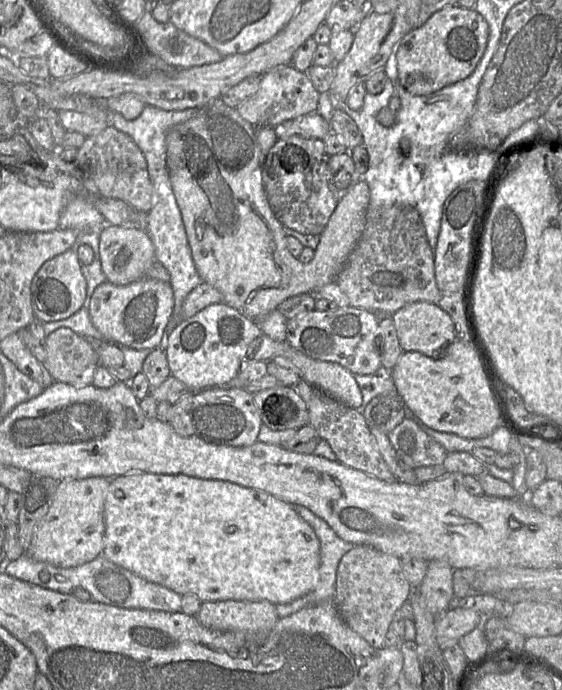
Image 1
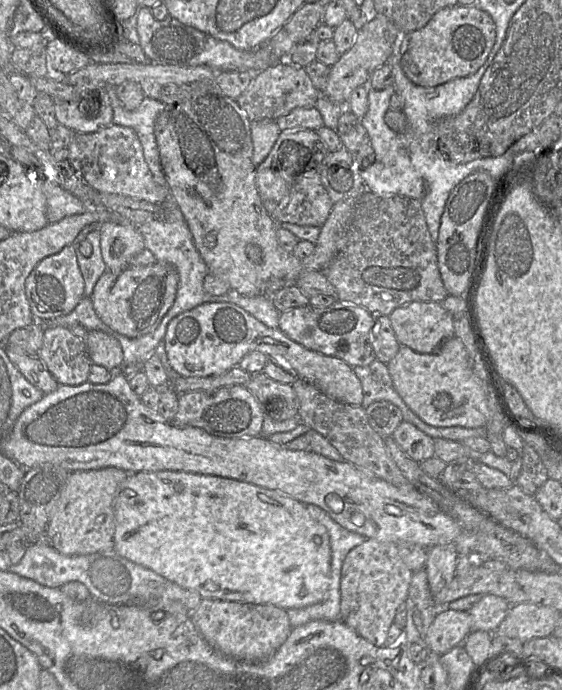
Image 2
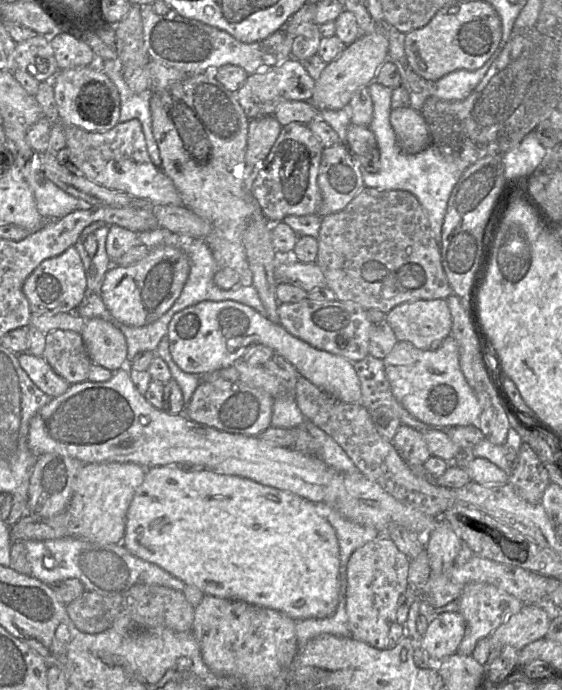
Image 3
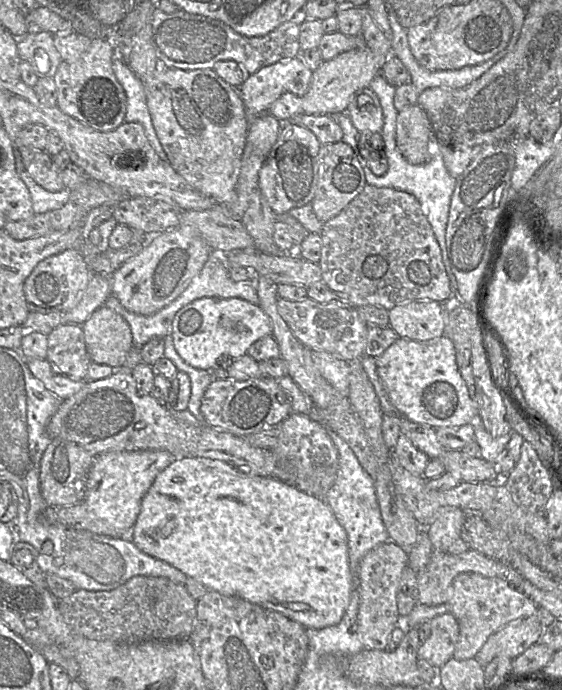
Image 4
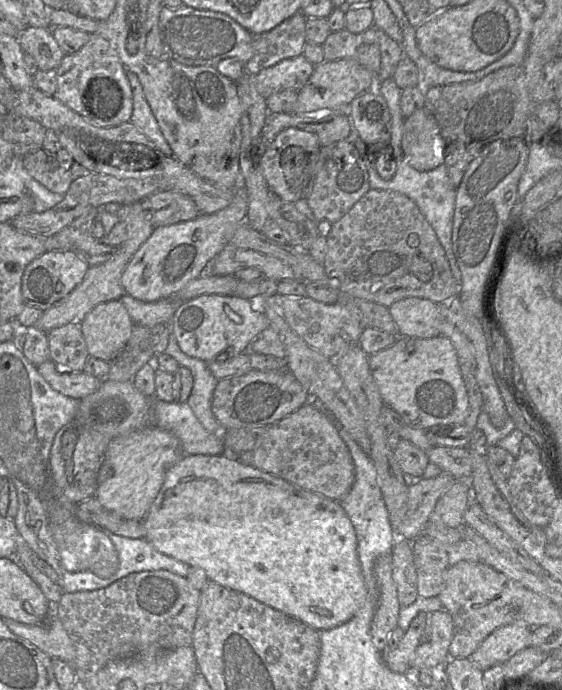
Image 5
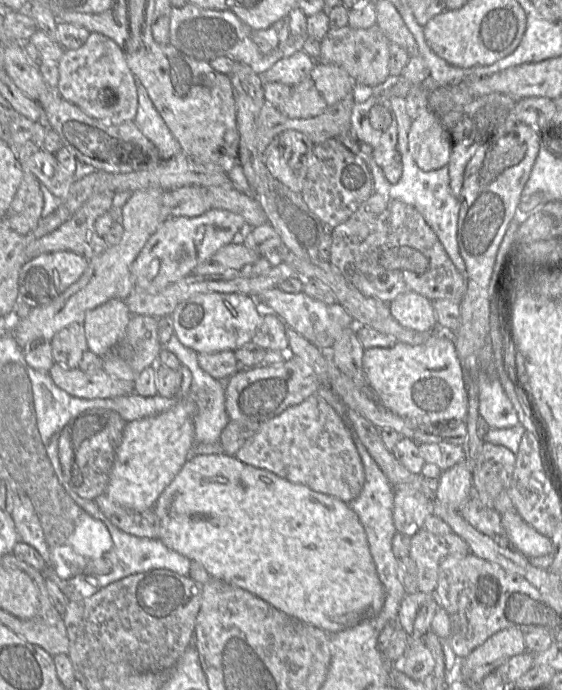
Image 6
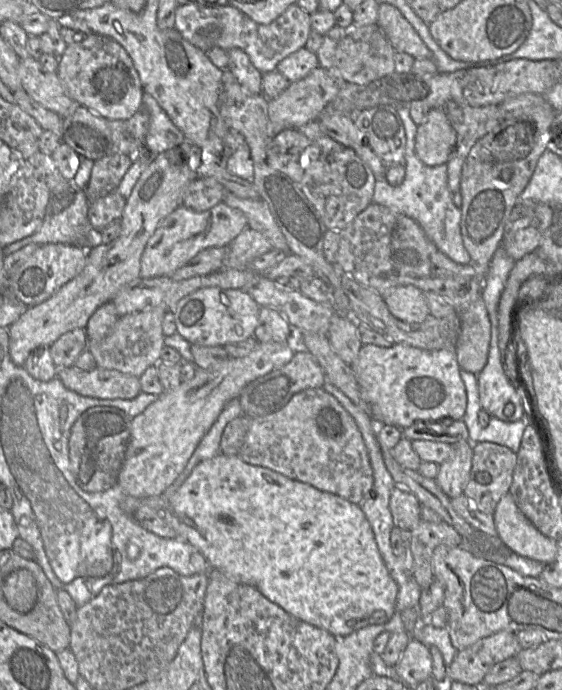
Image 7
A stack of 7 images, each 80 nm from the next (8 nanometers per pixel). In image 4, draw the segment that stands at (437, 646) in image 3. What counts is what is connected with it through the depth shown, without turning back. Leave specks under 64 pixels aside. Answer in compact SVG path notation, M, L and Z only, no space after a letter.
M451 613L436 616L429 623L431 634L418 648L417 657L440 669L453 658L459 639L459 625Z

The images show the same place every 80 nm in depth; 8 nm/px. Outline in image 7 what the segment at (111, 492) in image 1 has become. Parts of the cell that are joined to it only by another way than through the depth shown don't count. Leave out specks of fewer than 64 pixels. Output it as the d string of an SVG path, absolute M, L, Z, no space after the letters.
M220 452L215 457L195 466L189 477L170 498L169 509L172 514L172 525L177 534L176 538L188 542L194 550L199 551L207 560L209 568L222 572L237 583L257 588L268 600L298 620L324 629L335 637L343 637L366 626L385 624L395 613L398 586L384 564L370 523L359 504L318 490L307 483L292 480L269 468L248 464L239 456L227 456Z

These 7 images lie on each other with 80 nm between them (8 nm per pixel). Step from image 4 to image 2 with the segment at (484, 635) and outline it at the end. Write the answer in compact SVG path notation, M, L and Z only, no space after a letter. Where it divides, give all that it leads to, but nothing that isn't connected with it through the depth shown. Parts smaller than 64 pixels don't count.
M484 595L474 604L468 613L472 618L471 632L484 631L494 633L507 616L511 605L503 598Z

